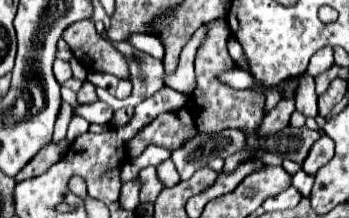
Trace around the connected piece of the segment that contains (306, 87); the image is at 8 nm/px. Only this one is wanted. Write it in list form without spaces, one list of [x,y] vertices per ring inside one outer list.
[[[309,74],[299,78],[297,90],[297,110],[305,116],[317,116],[317,94],[315,94],[315,80]]]

